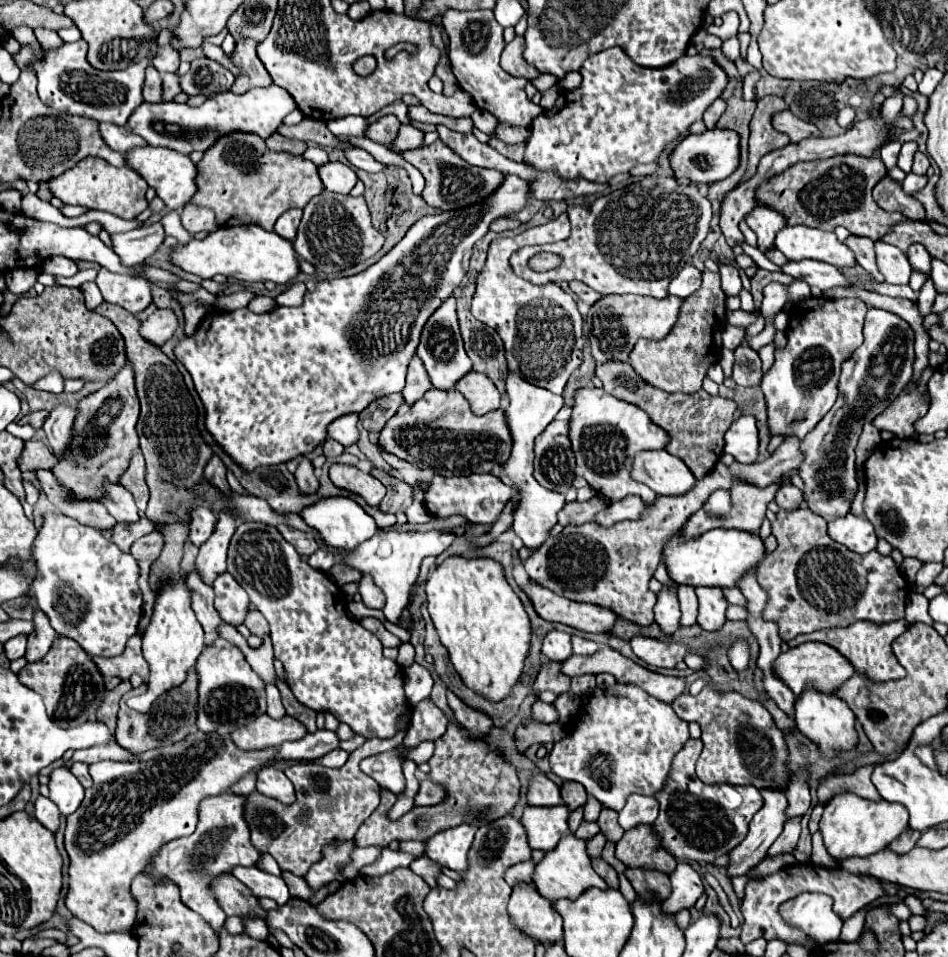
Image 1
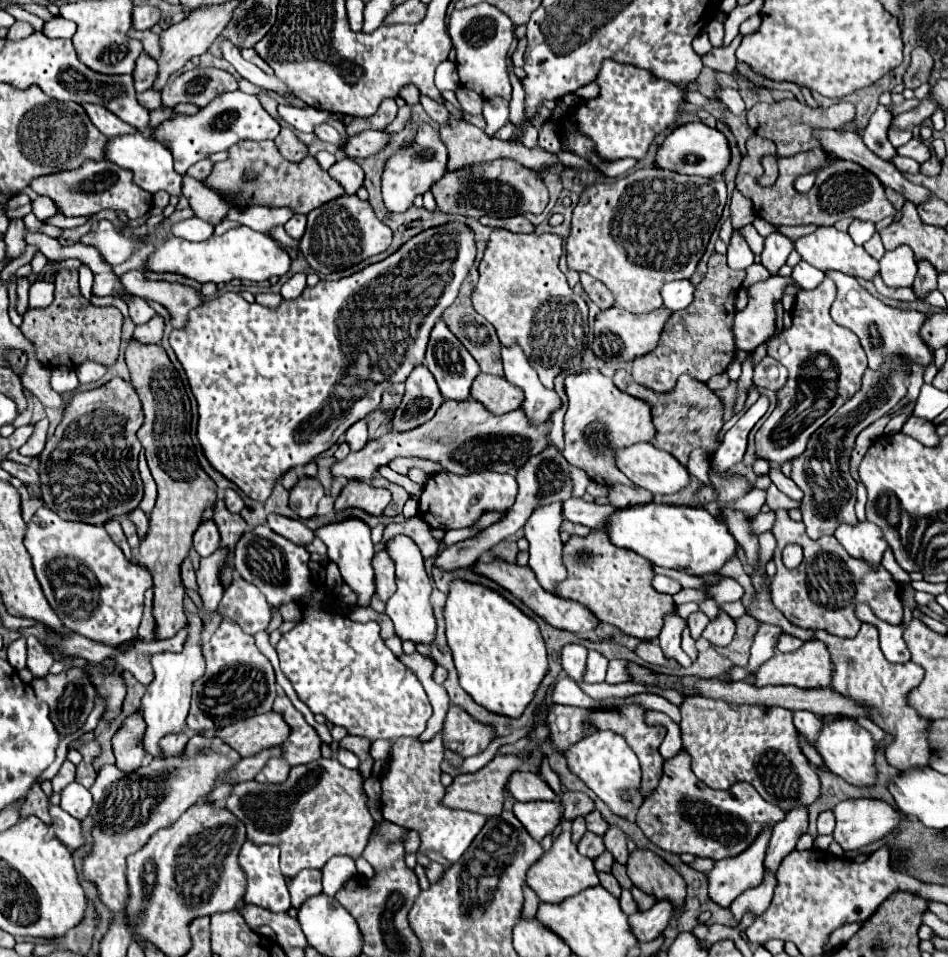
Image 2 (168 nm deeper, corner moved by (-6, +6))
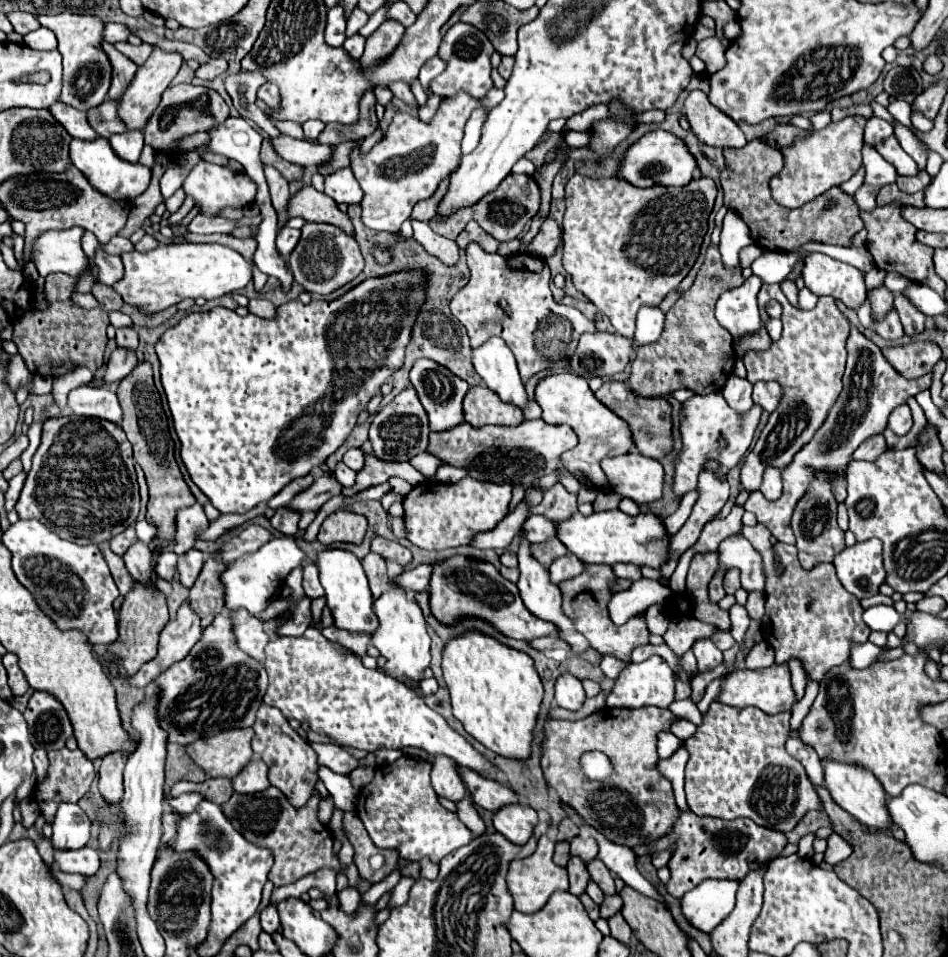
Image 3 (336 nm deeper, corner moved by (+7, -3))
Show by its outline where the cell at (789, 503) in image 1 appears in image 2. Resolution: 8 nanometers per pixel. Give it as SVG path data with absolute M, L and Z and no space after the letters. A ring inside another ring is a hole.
M769 466L769 478L773 480L773 484L783 492L787 494L791 500L801 500L803 498L803 492L799 490L799 486L781 472L779 466Z

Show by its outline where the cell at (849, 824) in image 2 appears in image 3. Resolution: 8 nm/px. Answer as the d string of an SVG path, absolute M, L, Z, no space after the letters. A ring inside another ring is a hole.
M832 833L832 835L828 837L828 849L826 849L826 853L824 853L824 861L826 861L826 863L836 865L836 863L840 863L842 859L850 857L850 853L852 853L852 845L850 845L844 837L840 837L838 833Z

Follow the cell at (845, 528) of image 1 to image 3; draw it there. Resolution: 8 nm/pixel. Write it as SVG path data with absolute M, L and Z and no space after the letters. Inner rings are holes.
M858 541L842 549L834 557L834 567L840 583L858 599L876 595L886 575L882 567L882 541Z

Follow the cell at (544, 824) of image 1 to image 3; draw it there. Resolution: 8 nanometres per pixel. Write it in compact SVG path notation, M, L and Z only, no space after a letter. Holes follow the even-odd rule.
M506 805L494 815L494 827L514 845L524 845L530 837L534 827L538 825L538 813L528 805Z

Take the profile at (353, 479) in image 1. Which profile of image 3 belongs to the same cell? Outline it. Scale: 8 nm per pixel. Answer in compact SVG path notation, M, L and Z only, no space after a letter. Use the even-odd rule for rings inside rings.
M340 509L324 519L318 533L318 541L324 545L332 545L336 541L360 543L366 535L366 529L368 529L368 521L364 515Z

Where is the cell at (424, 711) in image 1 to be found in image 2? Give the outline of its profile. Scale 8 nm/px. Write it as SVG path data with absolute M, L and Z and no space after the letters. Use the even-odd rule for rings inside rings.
M437 734L431 742L419 742L417 738L399 738L391 748L391 760L381 780L381 812L391 824L405 830L417 830L421 834L421 852L441 852L449 862L457 862L479 834L487 818L483 814L451 810L441 804L445 786L441 784L443 742Z

